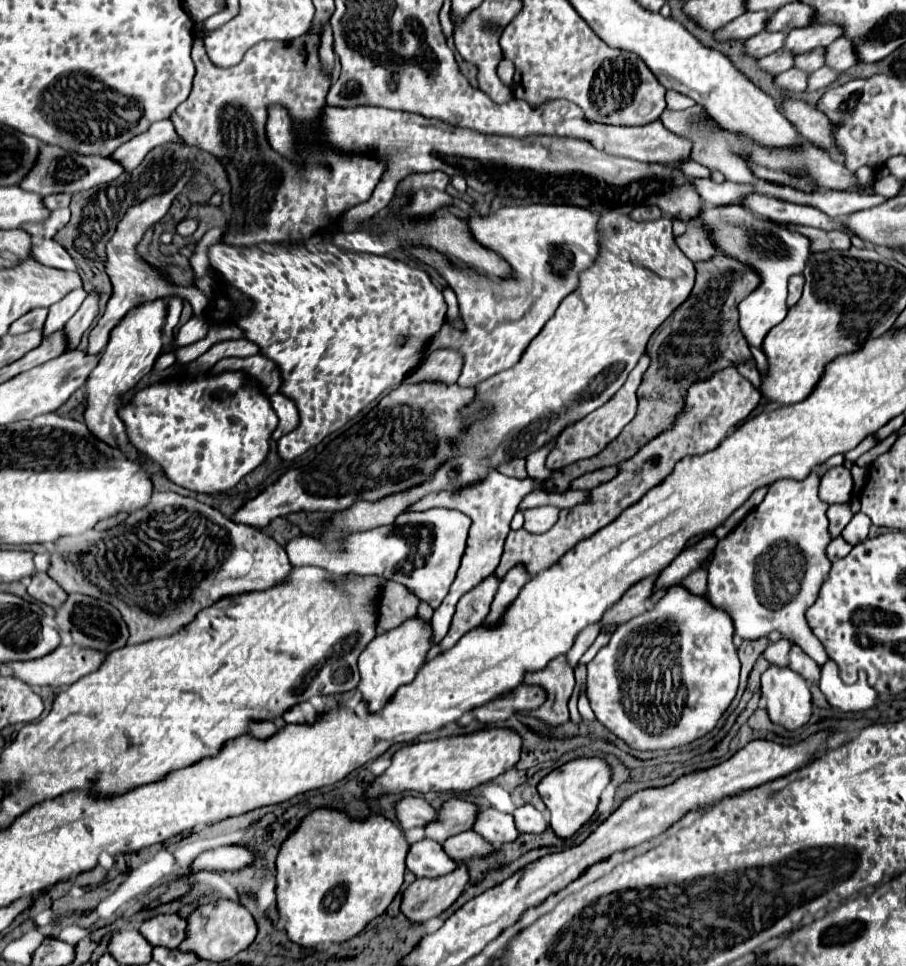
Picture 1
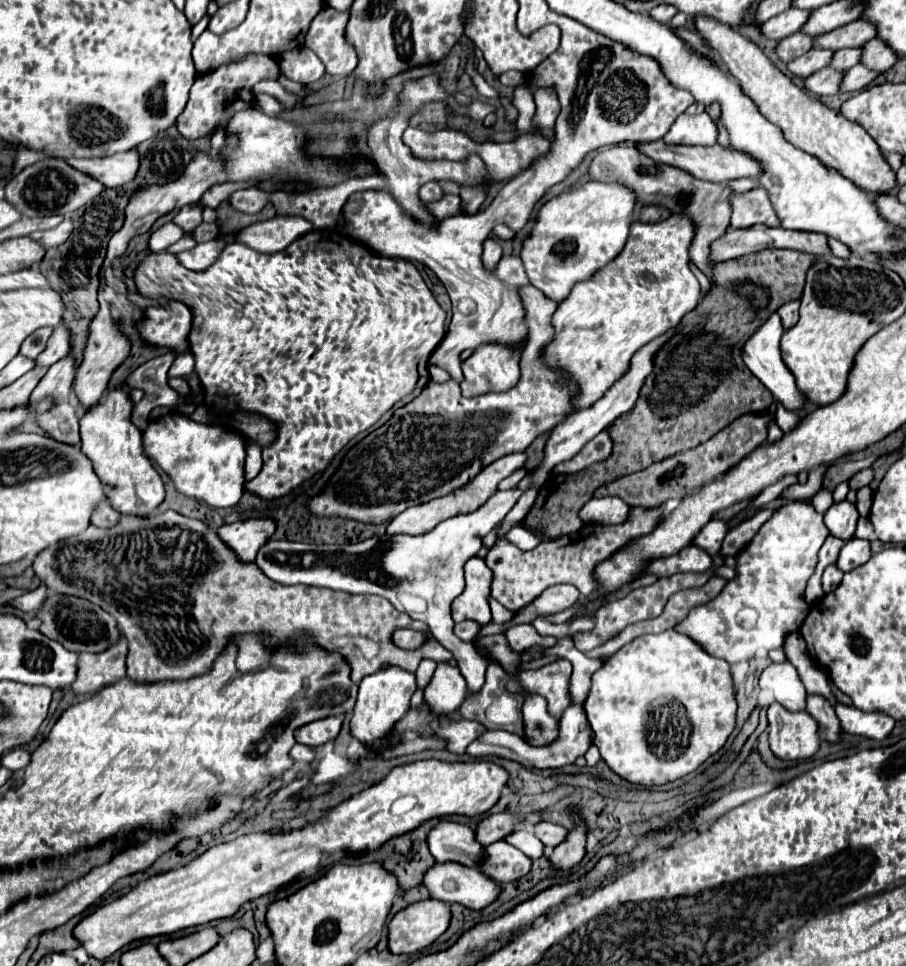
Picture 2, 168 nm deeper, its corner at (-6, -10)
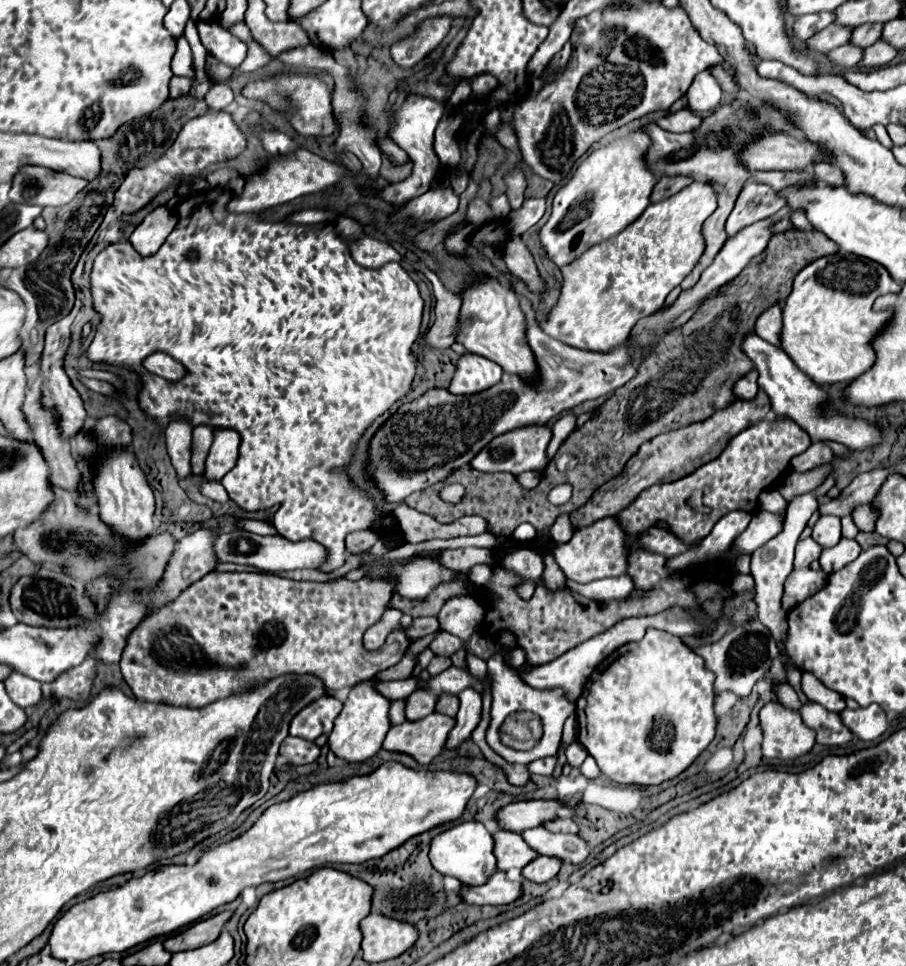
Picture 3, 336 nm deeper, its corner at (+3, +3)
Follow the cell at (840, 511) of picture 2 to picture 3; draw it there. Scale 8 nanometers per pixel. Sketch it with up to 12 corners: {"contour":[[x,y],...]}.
{"contour":[[822,515],[812,537],[826,549],[840,541],[840,517]]}

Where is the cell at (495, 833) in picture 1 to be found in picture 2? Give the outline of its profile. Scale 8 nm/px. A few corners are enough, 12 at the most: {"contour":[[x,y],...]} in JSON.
{"contour":[[515,830],[505,842],[531,860],[543,856],[543,844],[527,830]]}

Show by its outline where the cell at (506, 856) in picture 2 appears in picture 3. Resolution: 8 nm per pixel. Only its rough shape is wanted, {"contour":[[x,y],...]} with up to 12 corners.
{"contour":[[494,833],[494,855],[500,871],[522,869],[538,853],[520,833]]}

